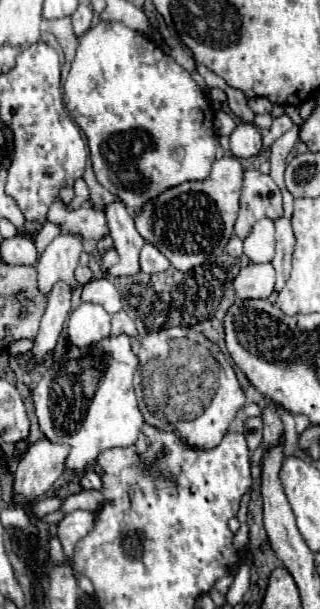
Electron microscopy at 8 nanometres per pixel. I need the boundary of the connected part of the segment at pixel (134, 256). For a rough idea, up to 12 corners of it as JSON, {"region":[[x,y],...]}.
{"region":[[122,202],[106,210],[120,262],[110,276],[136,276],[144,238]]}

